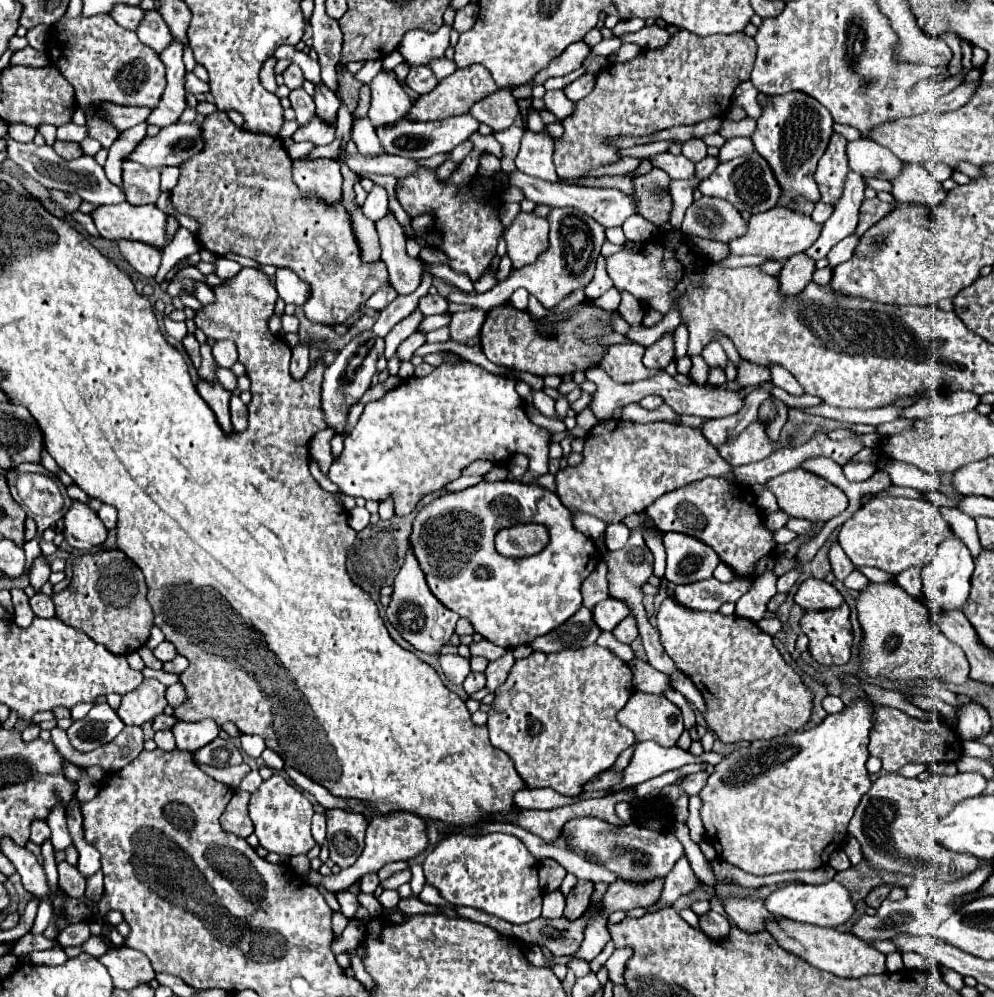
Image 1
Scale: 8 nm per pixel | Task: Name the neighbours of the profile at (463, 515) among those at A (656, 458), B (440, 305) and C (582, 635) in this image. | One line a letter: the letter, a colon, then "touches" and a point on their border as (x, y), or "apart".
A: touches (562, 502)
B: apart
C: touches (557, 627)

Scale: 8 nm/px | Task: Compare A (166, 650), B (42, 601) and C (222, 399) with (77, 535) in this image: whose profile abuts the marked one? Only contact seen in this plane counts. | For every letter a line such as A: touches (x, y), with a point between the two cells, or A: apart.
A: apart
B: apart
C: apart

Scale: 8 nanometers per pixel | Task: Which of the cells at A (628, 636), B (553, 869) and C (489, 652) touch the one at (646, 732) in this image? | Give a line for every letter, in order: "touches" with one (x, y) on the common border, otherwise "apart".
A: apart
B: apart
C: apart

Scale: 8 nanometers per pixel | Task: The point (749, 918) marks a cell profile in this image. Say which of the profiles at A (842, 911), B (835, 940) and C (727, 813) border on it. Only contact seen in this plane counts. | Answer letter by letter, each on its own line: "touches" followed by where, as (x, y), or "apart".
A: touches (767, 909)
B: touches (764, 922)
C: apart

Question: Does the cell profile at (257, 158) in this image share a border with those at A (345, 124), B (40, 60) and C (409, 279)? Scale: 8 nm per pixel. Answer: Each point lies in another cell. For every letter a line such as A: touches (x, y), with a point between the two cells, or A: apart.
A: apart
B: apart
C: touches (386, 269)

